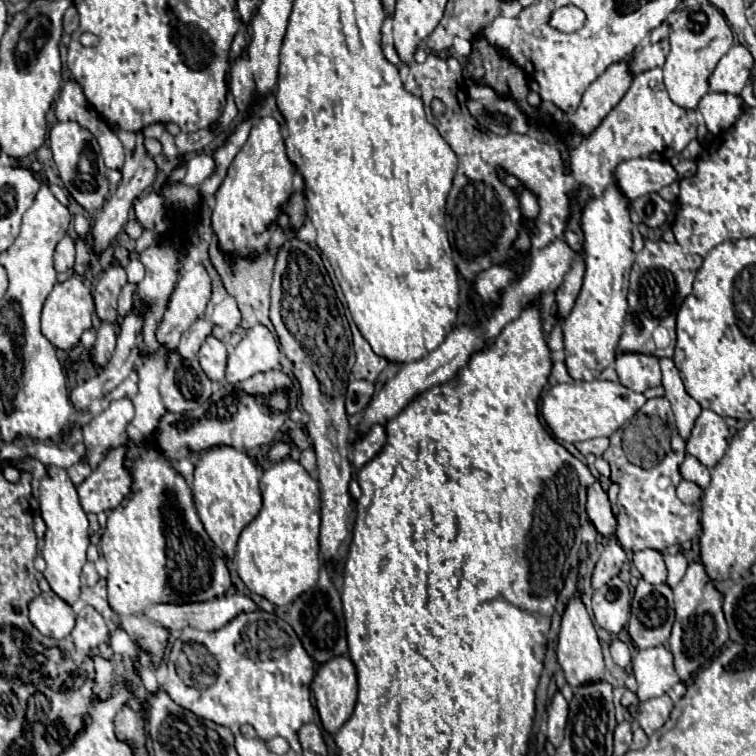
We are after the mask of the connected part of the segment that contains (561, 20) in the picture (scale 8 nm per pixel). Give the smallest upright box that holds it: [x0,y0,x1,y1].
[552,10,586,32]

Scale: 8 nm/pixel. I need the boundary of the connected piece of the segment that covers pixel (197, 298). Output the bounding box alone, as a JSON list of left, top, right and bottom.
[156,264,212,350]

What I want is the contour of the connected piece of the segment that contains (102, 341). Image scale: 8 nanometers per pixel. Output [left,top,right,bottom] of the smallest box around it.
[94,322,116,360]

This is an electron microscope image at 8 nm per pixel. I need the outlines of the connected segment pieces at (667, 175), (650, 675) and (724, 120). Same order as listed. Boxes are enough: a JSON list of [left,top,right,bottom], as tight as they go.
[[614,158,678,200],[632,646,680,704],[696,92,744,132]]

